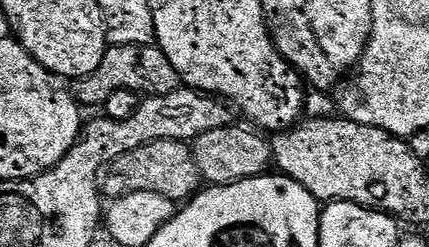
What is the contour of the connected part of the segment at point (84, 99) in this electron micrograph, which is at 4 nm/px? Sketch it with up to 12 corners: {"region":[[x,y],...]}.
{"region":[[155,44],[113,45],[75,82],[81,106],[114,91],[170,95],[182,82]]}

